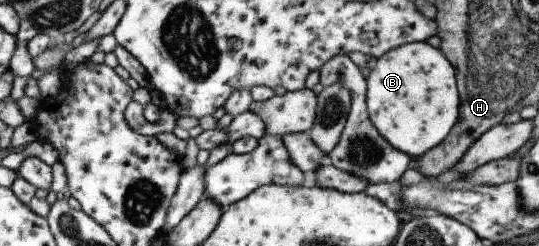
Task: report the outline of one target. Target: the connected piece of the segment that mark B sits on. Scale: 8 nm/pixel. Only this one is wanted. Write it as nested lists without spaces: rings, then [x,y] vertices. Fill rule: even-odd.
[[[411,42],[407,44],[403,44],[398,48],[393,48],[393,50],[389,50],[385,52],[383,56],[372,60],[371,65],[367,69],[367,73],[365,74],[366,78],[366,94],[365,94],[365,107],[367,116],[371,124],[379,135],[395,150],[399,150],[407,156],[411,157],[413,161],[415,161],[419,156],[422,156],[427,150],[434,148],[439,142],[442,142],[449,133],[449,130],[455,125],[455,122],[459,118],[459,100],[457,95],[456,88],[456,79],[454,69],[451,67],[451,64],[443,57],[443,54],[440,52],[438,48],[432,48],[429,44],[425,42]]]

